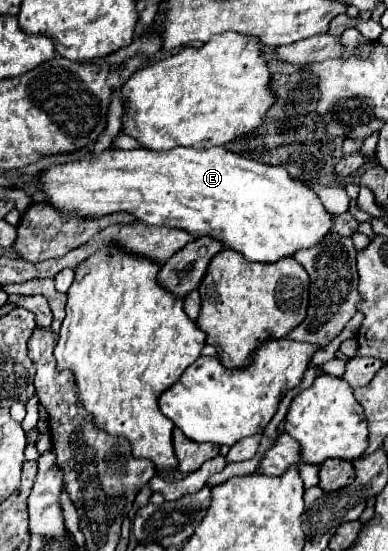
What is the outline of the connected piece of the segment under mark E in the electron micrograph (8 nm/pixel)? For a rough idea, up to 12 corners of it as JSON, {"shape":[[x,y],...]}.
{"shape":[[225,147],[107,149],[41,175],[127,211],[277,263],[333,229],[283,167]]}

